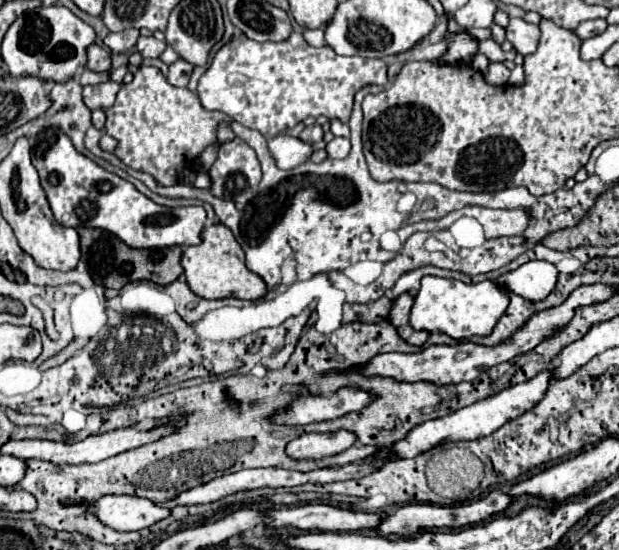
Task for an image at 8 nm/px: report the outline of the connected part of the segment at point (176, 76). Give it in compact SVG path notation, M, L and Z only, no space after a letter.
M177 59L173 65L169 65L169 73L167 73L167 81L175 87L187 87L189 83L189 75L193 71L193 65L187 63L185 59Z

